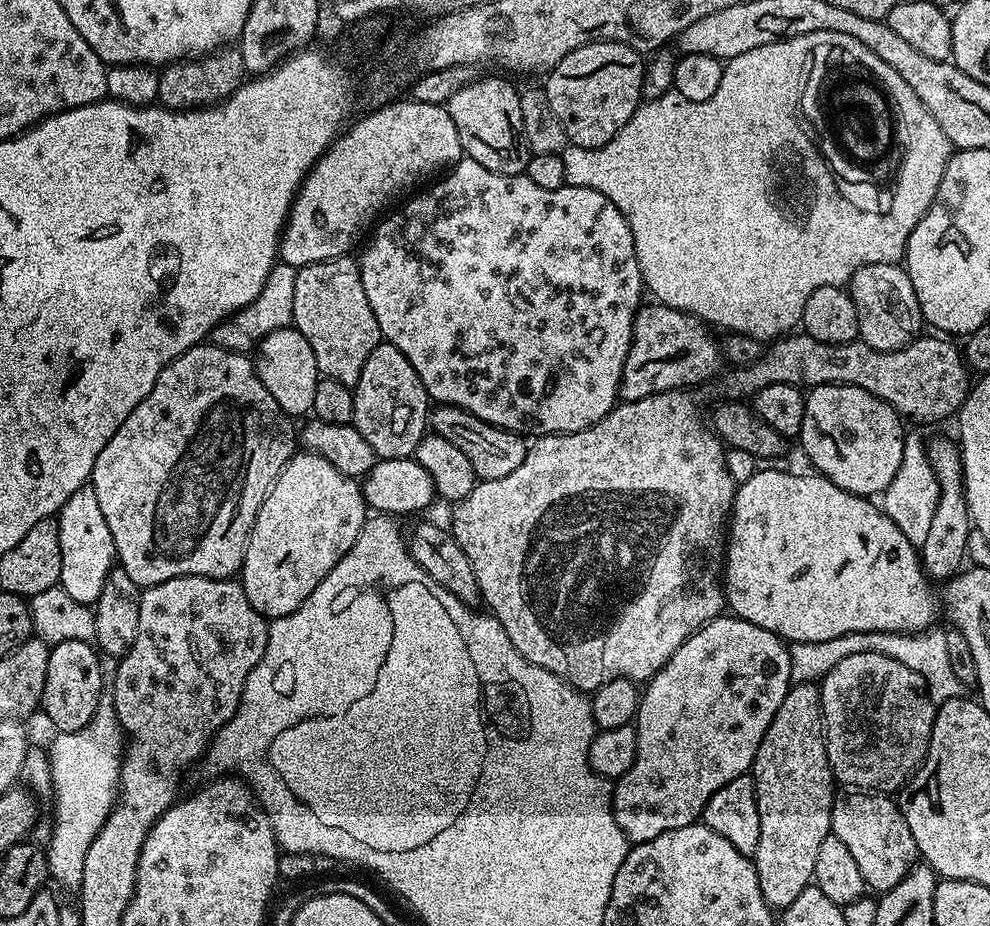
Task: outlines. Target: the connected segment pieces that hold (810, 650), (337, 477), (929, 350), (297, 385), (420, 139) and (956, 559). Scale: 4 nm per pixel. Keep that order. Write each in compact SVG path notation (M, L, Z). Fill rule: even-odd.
M921 630L918 632L851 632L838 638L826 638L826 642L795 642L789 647L792 659L792 678L795 683L806 684L823 680L842 658L850 658L850 654L866 654L877 652L886 654L886 658L894 658L894 662L902 662L902 666L910 666L924 680L928 697L939 706L947 700L955 700L965 691L966 685L954 674L950 667L950 657L946 651L946 631Z
M307 450L297 451L295 456L288 459L288 464L276 479L276 485L262 502L254 518L252 533L248 535L242 583L250 606L254 606L254 610L258 610L258 614L269 621L298 610L298 606L302 606L302 602L314 594L314 586L318 586L318 582L322 582L322 578L326 578L334 566L338 566L350 546L354 546L369 515L363 487L353 477L342 474L342 470L330 466L330 462L318 454Z
M788 334L769 343L751 366L732 370L728 376L728 388L732 391L729 393L740 398L752 398L771 384L789 384L801 390L811 390L823 384L849 384L874 394L874 398L882 398L882 402L889 404L901 418L905 421L913 420L916 424L936 424L947 416L955 417L963 406L964 399L968 397L970 369L964 362L961 349L957 345L955 348L951 339L941 338L936 334L924 334L905 348L883 352L866 346L859 339L851 340L849 344L827 344L818 342L807 334L796 335Z
M289 326L270 333L255 353L254 363L266 390L274 394L274 402L278 402L284 412L293 418L299 418L303 412L311 413L318 373L314 350L310 350L310 342L306 342L306 338L298 329Z
M413 98L398 100L377 107L372 110L376 112L362 117L353 128L351 125L308 171L296 191L292 208L288 212L288 220L280 233L278 256L283 263L298 269L314 262L349 255L353 251L351 248L365 239L370 226L377 223L381 213L391 209L405 195L403 192L407 188L422 183L431 172L436 172L439 168L451 169L464 156L464 147L458 138L454 118L450 118L444 104L427 104Z
M936 436L927 441L930 466L934 466L934 478L938 478L938 510L934 510L934 519L926 542L919 545L920 563L933 581L947 582L965 567L964 555L968 552L968 539L974 536L972 516L968 513L968 503L964 493L964 467L960 461L960 449L955 439L947 440Z

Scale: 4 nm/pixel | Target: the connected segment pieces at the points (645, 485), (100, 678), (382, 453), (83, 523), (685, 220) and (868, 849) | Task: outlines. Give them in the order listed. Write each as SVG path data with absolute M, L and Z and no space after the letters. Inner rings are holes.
M688 390L659 392L646 398L620 402L617 403L615 408L609 410L606 418L594 422L594 426L590 426L586 430L558 432L554 436L535 437L528 444L528 453L526 454L526 458L522 458L522 466L518 466L518 470L506 474L506 478L480 480L474 486L474 490L470 490L470 494L466 494L466 498L455 501L453 508L456 509L452 512L450 531L452 537L458 542L458 546L462 546L462 554L466 554L466 558L470 558L470 567L474 569L474 578L478 578L478 590L480 591L481 601L485 605L488 603L487 611L495 616L496 621L506 630L510 642L514 642L514 650L518 650L518 654L522 654L522 658L526 658L534 666L542 666L542 670L550 670L550 674L562 678L578 692L591 694L596 689L601 688L606 682L610 682L614 678L622 678L623 676L633 682L647 682L651 680L652 675L672 657L674 650L678 650L678 646L682 646L682 642L686 642L686 638L690 638L690 634L694 634L706 622L710 622L714 617L721 615L725 611L726 597L721 580L722 565L726 555L726 525L730 520L732 503L736 497L738 485L734 478L727 472L726 458L724 456L726 451L725 445L722 443L720 437L712 431L705 413L704 416L700 413L700 404L692 395L693 393Z
M63 640L49 647L46 682L42 686L40 708L48 715L48 720L56 727L57 733L82 730L82 726L86 726L94 718L100 698L106 692L106 676L104 680L104 668L100 665L100 660L102 661L101 653L86 640Z
M382 342L366 358L362 374L352 388L354 418L351 425L370 442L370 450L381 460L409 459L415 453L418 442L430 428L430 401L418 370L406 362L406 354L394 345Z
M85 486L70 494L58 513L58 530L58 542L62 546L59 587L64 588L66 594L70 594L70 598L79 604L95 605L117 558L110 526L106 526L102 506L98 506L98 494L94 494L92 487Z
M815 32L770 42L770 46L758 46L754 50L746 50L746 54L738 54L738 58L727 61L723 65L723 70L721 85L708 101L688 101L682 94L675 90L669 90L663 92L657 100L644 100L630 118L630 122L626 122L626 126L622 126L622 130L618 130L618 134L614 134L614 138L610 138L610 142L606 142L601 148L577 148L575 146L565 148L562 155L566 166L566 178L571 187L598 190L598 194L606 194L606 198L610 198L610 202L614 202L614 206L618 206L618 210L624 215L630 226L630 234L634 234L634 250L638 258L640 273L644 279L644 287L649 293L652 291L656 295L653 297L659 303L676 308L679 312L689 312L690 315L697 316L709 326L717 324L718 327L724 328L723 330L728 332L753 336L761 342L772 342L791 333L795 329L792 327L795 324L797 327L803 321L806 301L809 300L810 294L814 294L814 290L822 290L822 286L838 288L847 285L853 274L862 266L900 264L903 261L910 234L914 230L914 226L918 226L918 222L922 222L926 210L930 210L930 206L938 194L942 174L946 174L946 166L952 158L954 149L952 143L946 138L946 134L942 134L942 126L938 126L938 122L934 122L930 110L926 110L926 106L920 101L918 94L914 94L914 90L910 90L910 86L906 86L906 82L902 82L898 70L890 70L890 66L886 66L886 62L882 62L882 58L878 58L878 54L874 54L874 50L866 50L866 46L862 46L862 42L858 42L858 38L850 38L850 34ZM836 54L838 56L848 54L848 56L864 62L866 66L870 66L888 84L888 88L894 94L894 100L806 100L810 66L812 66L812 76L818 78L820 66L822 66L822 56L826 58L826 62L830 62L832 58L836 58ZM830 156L849 156L856 166L862 166L865 170L880 166L880 158L882 158L882 166L900 166L902 168L899 193L894 198L895 205L892 207L892 212L888 213L888 217L875 221L874 219L864 219L859 213L852 212L849 204L840 204L840 196L836 196L835 192L832 192L832 188L828 188L828 184L824 184L824 180L820 180L820 172L812 172L812 176L816 176L816 180L812 180L812 184L820 184L820 192L812 192L812 196L804 196L804 208L800 208L800 164L824 164Z
M848 790L845 793L845 796L837 795L832 801L831 835L838 837L850 850L865 885L876 894L888 892L898 886L898 882L918 863L914 834L910 834L910 826L906 826L906 818L902 818L900 813L900 805L891 795L863 790Z

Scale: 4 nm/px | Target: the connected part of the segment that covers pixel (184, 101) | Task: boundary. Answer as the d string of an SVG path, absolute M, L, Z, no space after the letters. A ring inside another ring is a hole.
M225 46L206 56L177 60L176 63L167 65L160 72L158 101L165 108L177 110L211 106L230 99L245 82L246 73L239 47Z

